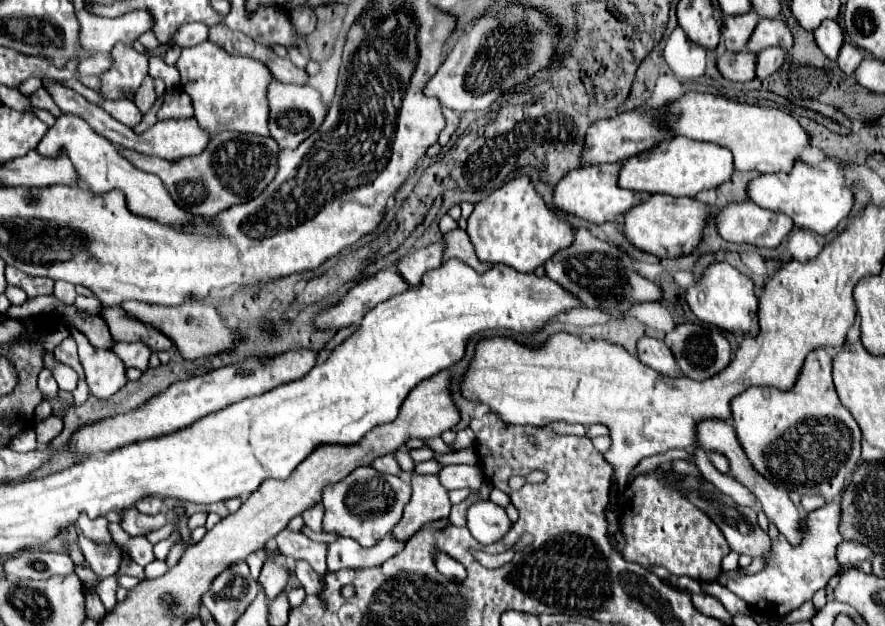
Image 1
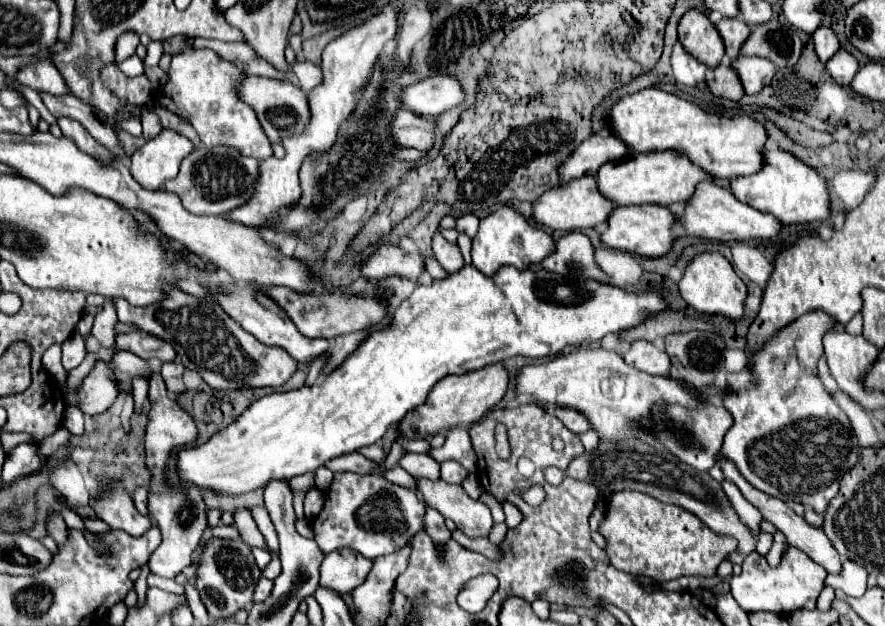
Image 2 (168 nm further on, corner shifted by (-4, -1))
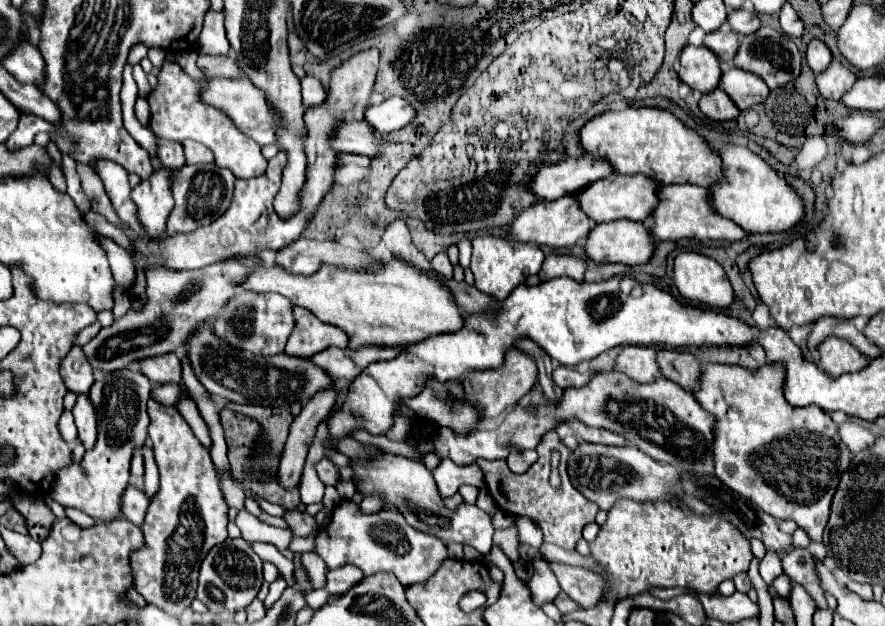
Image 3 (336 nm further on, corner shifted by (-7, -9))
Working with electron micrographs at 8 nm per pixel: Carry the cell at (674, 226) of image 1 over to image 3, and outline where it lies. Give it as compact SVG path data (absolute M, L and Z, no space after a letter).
M613 220L611 224L597 224L585 242L585 254L601 262L619 264L647 264L653 256L655 240L647 232L645 224L633 220Z

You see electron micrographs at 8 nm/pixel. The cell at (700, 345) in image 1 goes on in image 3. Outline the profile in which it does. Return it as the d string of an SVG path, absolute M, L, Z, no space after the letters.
M659 350L657 352L657 366L663 378L679 384L685 390L695 390L699 380L699 362L687 354L687 352L675 352L675 350Z

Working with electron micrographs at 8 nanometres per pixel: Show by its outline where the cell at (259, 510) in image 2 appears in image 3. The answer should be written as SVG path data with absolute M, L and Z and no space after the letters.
M279 578L277 582L273 582L273 584L269 586L269 594L267 594L265 602L263 602L263 604L265 604L265 610L267 610L267 608L271 608L271 604L275 604L275 600L283 594L283 590L285 590L285 588L287 588L287 584L285 584L285 580L283 580L283 578Z

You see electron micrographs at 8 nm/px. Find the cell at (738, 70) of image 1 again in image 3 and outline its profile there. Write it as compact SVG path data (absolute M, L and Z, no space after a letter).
M717 88L715 92L707 94L707 96L701 96L699 100L699 110L711 118L711 120L717 120L717 122L725 122L725 120L735 120L739 116L739 110L735 108L735 104L731 104L731 98L721 90Z

